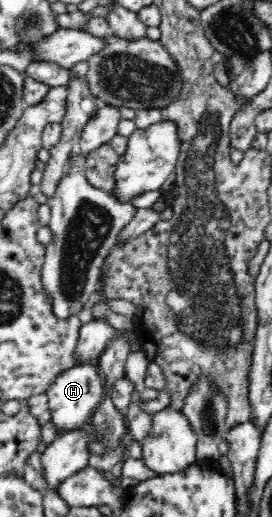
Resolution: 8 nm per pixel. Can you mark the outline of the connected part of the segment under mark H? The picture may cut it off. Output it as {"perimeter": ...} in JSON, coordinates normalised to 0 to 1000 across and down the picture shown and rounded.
{"perimeter":[[[353,700],[283,702],[272,710],[228,718],[221,725],[206,725],[169,760],[180,776],[188,812],[199,816],[202,826],[268,832],[313,826],[327,814],[331,799],[368,779],[379,756],[379,727]]]}

